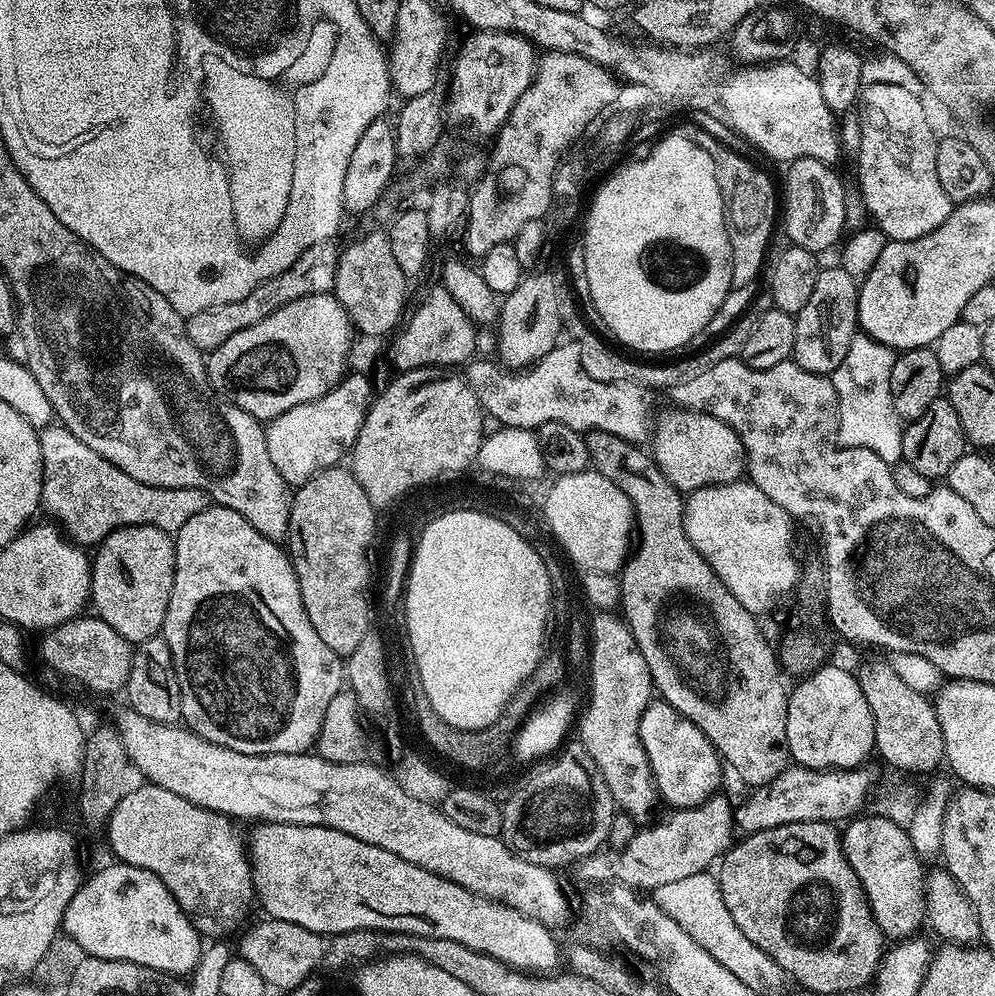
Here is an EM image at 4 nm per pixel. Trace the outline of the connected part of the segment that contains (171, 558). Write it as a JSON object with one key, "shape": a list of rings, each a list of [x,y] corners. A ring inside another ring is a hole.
{"shape":[[[130,524],[112,531],[95,552],[91,557],[90,601],[95,615],[106,622],[106,626],[114,626],[114,630],[133,646],[146,642],[146,638],[161,635],[170,594],[174,590],[175,539],[149,524]]]}

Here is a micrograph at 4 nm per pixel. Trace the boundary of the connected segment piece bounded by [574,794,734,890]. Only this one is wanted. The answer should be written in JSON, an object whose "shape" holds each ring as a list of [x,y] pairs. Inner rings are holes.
{"shape":[[[717,794],[697,808],[678,808],[669,813],[665,820],[637,830],[624,848],[591,852],[589,856],[575,861],[577,878],[592,884],[588,886],[615,882],[635,890],[653,890],[666,883],[681,883],[683,879],[699,872],[708,872],[733,843],[733,801],[728,801],[723,794]]]}

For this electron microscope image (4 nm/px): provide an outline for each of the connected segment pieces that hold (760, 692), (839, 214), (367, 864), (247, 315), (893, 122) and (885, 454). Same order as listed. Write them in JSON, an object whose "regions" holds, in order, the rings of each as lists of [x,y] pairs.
{"regions":[[[[590,431],[587,433],[586,439],[588,441],[588,457],[591,467],[602,473],[606,478],[610,478],[610,482],[614,482],[614,486],[618,486],[618,490],[622,490],[622,494],[626,494],[626,498],[630,498],[632,503],[634,532],[638,539],[635,541],[628,559],[625,560],[623,568],[618,573],[620,582],[619,607],[624,608],[622,619],[627,624],[628,629],[631,630],[638,650],[642,650],[642,658],[646,658],[646,666],[652,675],[653,689],[658,693],[659,699],[665,700],[670,706],[674,706],[674,710],[678,710],[686,719],[694,722],[694,726],[698,726],[698,730],[702,730],[702,734],[706,734],[706,738],[710,738],[710,742],[714,745],[716,751],[720,753],[721,761],[727,767],[729,764],[736,771],[738,779],[745,780],[748,786],[752,788],[761,788],[763,784],[771,784],[772,780],[781,776],[790,764],[788,739],[786,738],[786,714],[788,713],[790,692],[787,687],[784,689],[785,677],[782,675],[778,652],[773,641],[771,644],[764,637],[764,632],[760,629],[761,621],[753,616],[750,610],[746,610],[746,606],[742,606],[742,602],[738,602],[738,598],[734,598],[734,594],[730,594],[730,590],[726,590],[726,582],[722,582],[722,578],[718,578],[718,574],[714,572],[710,562],[706,562],[706,558],[702,558],[702,554],[698,554],[698,550],[690,542],[684,525],[685,497],[672,485],[670,478],[666,478],[666,474],[662,474],[662,470],[656,465],[655,459],[649,453],[647,456],[643,447],[630,444],[615,437],[614,434]]],[[[798,158],[791,161],[787,168],[784,188],[782,184],[782,228],[784,224],[785,234],[792,239],[789,241],[797,248],[817,254],[823,254],[827,248],[835,249],[846,232],[843,182],[832,173],[829,165],[814,158]]],[[[260,822],[253,828],[256,828],[252,840],[250,836],[253,886],[258,902],[268,910],[271,919],[294,923],[322,935],[372,928],[380,932],[425,935],[426,938],[450,938],[527,974],[552,974],[560,968],[562,950],[560,954],[549,925],[540,924],[497,900],[474,894],[430,870],[407,864],[398,854],[390,854],[390,850],[370,846],[370,842],[358,842],[358,838],[350,838],[350,834],[326,826]]],[[[332,242],[315,244],[310,250],[306,250],[306,254],[302,254],[302,258],[298,258],[298,262],[294,262],[294,266],[282,270],[282,274],[274,278],[262,281],[254,290],[250,290],[250,294],[246,294],[246,298],[238,302],[226,302],[223,306],[209,306],[207,310],[187,317],[184,325],[190,342],[194,342],[199,352],[213,352],[218,346],[222,346],[222,342],[227,342],[231,336],[238,334],[238,330],[246,330],[246,326],[262,322],[262,318],[274,314],[274,310],[290,302],[298,302],[298,298],[331,293],[336,286],[338,259],[338,248],[334,245]]],[[[876,83],[865,89],[862,96],[864,110],[859,113],[861,124],[861,146],[856,156],[856,180],[860,183],[859,199],[871,223],[884,233],[888,240],[917,240],[942,226],[954,207],[946,198],[942,184],[938,182],[936,154],[938,138],[930,124],[928,114],[919,96],[893,84]]],[[[860,334],[850,342],[850,350],[846,358],[842,358],[842,366],[838,366],[838,370],[830,377],[840,407],[837,441],[846,448],[870,450],[889,466],[901,463],[904,437],[902,421],[894,410],[890,394],[890,370],[894,370],[896,357],[897,353],[893,349]]]]}

